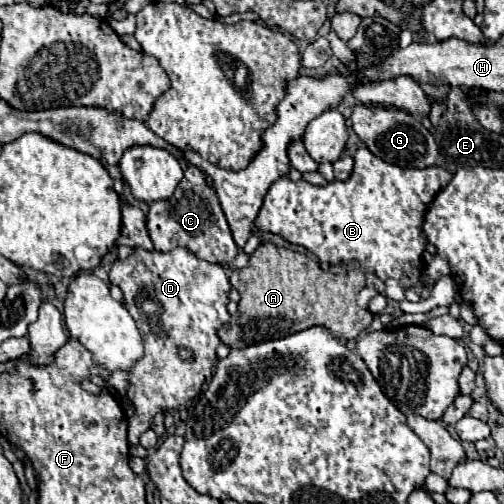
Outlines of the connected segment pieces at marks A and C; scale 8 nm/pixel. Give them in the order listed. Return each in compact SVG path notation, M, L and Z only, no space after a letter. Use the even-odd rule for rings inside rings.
M261 244L251 256L249 264L231 272L231 286L241 294L239 312L231 318L229 328L223 326L217 336L229 348L245 348L267 340L277 340L311 326L325 326L335 338L357 338L369 328L373 314L357 306L355 298L365 288L365 274L351 270L345 276L335 276L319 268L317 262L305 254L279 248L273 244Z
M187 168L185 176L175 190L175 194L167 200L153 202L147 212L147 228L149 236L159 252L171 252L177 246L187 248L201 260L221 264L229 262L239 254L239 246L235 244L221 204L217 200L215 190L207 184L203 172L199 168Z

